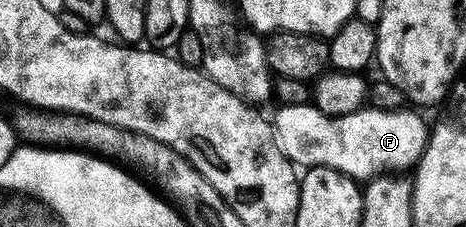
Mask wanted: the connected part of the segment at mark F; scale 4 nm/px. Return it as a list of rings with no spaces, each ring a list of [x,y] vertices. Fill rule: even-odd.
[[[291,103],[283,107],[273,118],[273,130],[275,143],[281,149],[286,159],[298,165],[300,168],[308,167],[332,167],[343,175],[350,175],[356,181],[367,181],[372,177],[390,169],[407,169],[418,164],[427,147],[429,123],[426,123],[420,112],[400,109],[397,111],[385,111],[382,109],[362,109],[348,115],[327,115],[318,107],[307,103]]]

